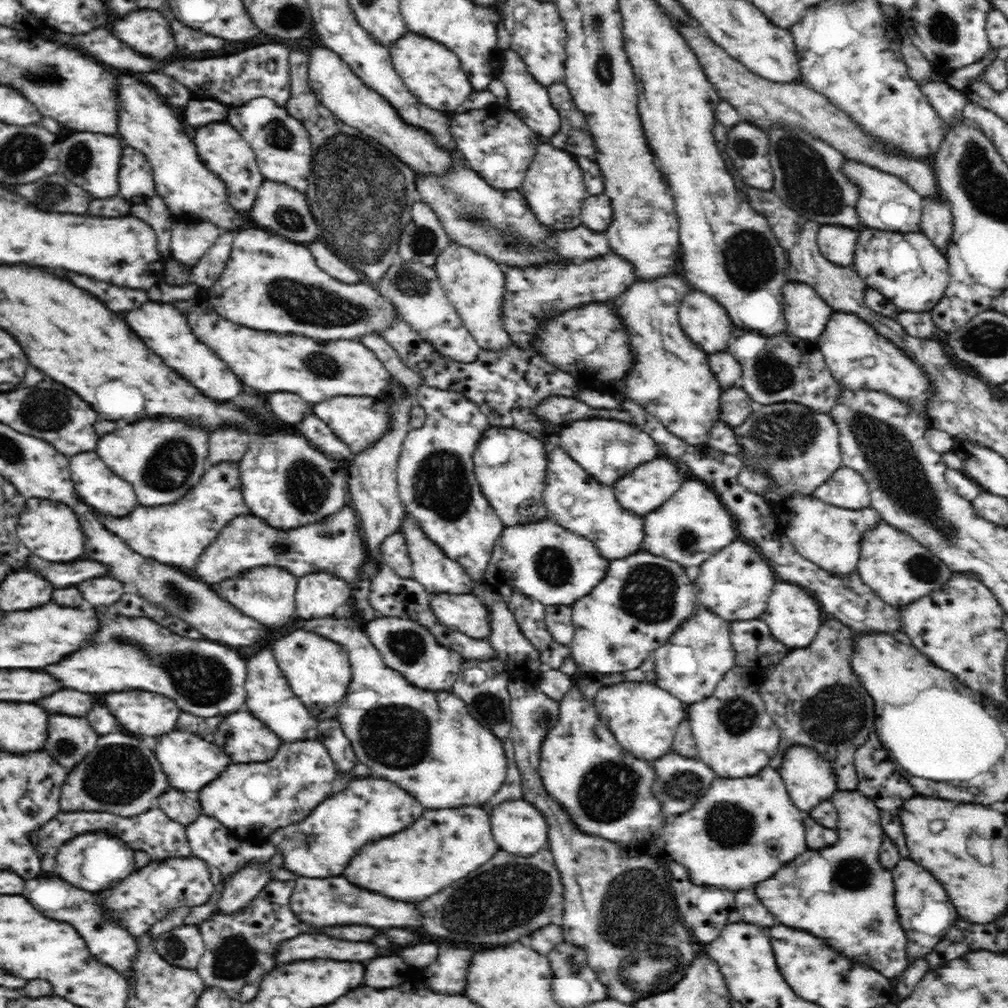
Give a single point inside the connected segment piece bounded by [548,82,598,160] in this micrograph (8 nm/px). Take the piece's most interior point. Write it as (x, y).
(574, 137)

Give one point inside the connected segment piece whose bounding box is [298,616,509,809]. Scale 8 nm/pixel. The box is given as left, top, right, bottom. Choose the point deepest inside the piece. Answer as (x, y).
(445, 757)

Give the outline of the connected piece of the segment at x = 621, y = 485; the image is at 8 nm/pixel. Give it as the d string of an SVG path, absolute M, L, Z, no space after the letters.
M662 454L657 455L652 460L638 464L636 468L632 468L630 472L626 472L624 476L620 476L612 484L618 502L625 509L634 510L638 514L652 512L658 509L659 506L662 506L682 486L682 482L686 480L686 476L680 474L678 466L672 460L658 458L658 456L662 456Z

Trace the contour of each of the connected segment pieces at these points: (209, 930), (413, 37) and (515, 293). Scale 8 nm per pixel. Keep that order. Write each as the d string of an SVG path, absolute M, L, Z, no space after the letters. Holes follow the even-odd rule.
M269 879L257 897L236 914L215 915L199 924L204 952L197 964L197 971L206 986L222 988L227 996L241 1004L252 1000L262 984L262 978L278 966L278 950L284 940L304 932L304 922L292 914L290 898L293 882L290 880ZM264 956L266 958L260 958Z
M406 34L406 40L400 40L400 48L392 50L394 68L405 82L411 94L417 96L422 105L448 114L452 110L460 111L462 102L468 100L474 87L468 80L468 74L462 70L458 56L448 50L444 44L430 38L420 38L418 34Z
M613 252L584 262L540 262L540 264L500 264L504 270L502 296L502 328L510 342L521 350L537 351L541 332L562 314L582 310L586 306L615 302L634 283L632 265Z

